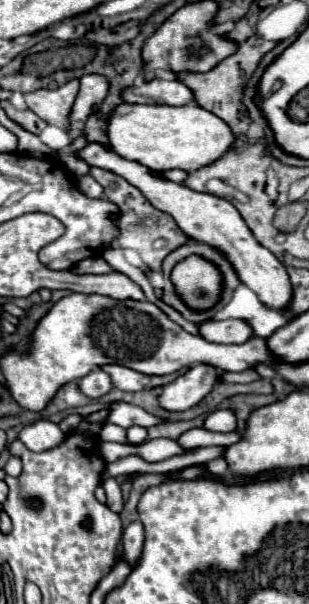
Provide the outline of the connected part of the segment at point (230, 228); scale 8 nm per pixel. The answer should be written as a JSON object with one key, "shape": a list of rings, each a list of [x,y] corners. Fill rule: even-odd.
{"shape":[[[90,143],[88,147],[80,149],[76,153],[76,157],[84,159],[90,167],[100,167],[100,169],[122,175],[126,181],[130,181],[134,187],[138,187],[154,207],[172,215],[176,219],[178,227],[190,239],[206,243],[212,249],[220,251],[230,261],[230,265],[234,267],[238,279],[244,281],[252,291],[256,291],[258,297],[262,299],[262,303],[266,303],[270,309],[282,311],[290,303],[292,285],[290,285],[286,267],[266,247],[262,247],[258,243],[258,239],[252,235],[246,221],[240,217],[238,209],[234,209],[234,205],[230,201],[226,201],[222,197],[216,197],[216,195],[192,191],[182,183],[164,181],[160,177],[154,177],[154,175],[150,175],[150,169],[146,169],[144,165],[140,165],[136,161],[126,161],[126,159],[118,157],[114,151],[102,147],[98,143]]]}

